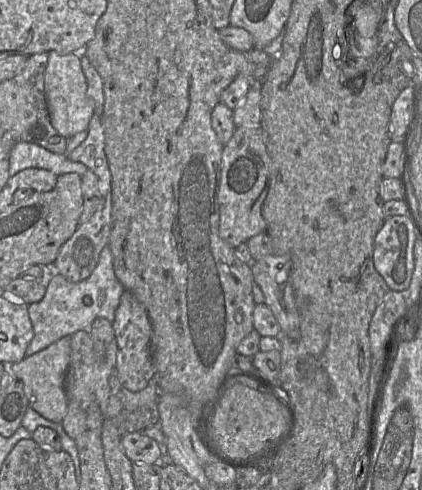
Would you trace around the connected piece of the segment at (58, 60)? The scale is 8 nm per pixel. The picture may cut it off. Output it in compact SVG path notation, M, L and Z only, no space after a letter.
M48 53L44 88L48 114L53 128L64 138L71 138L88 129L94 114L93 101L87 96L87 81L81 66L81 53Z

